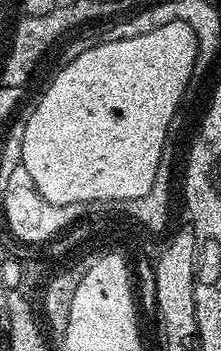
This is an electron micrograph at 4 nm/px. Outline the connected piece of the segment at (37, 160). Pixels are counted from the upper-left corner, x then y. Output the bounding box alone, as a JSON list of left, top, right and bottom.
[20,20,200,202]

